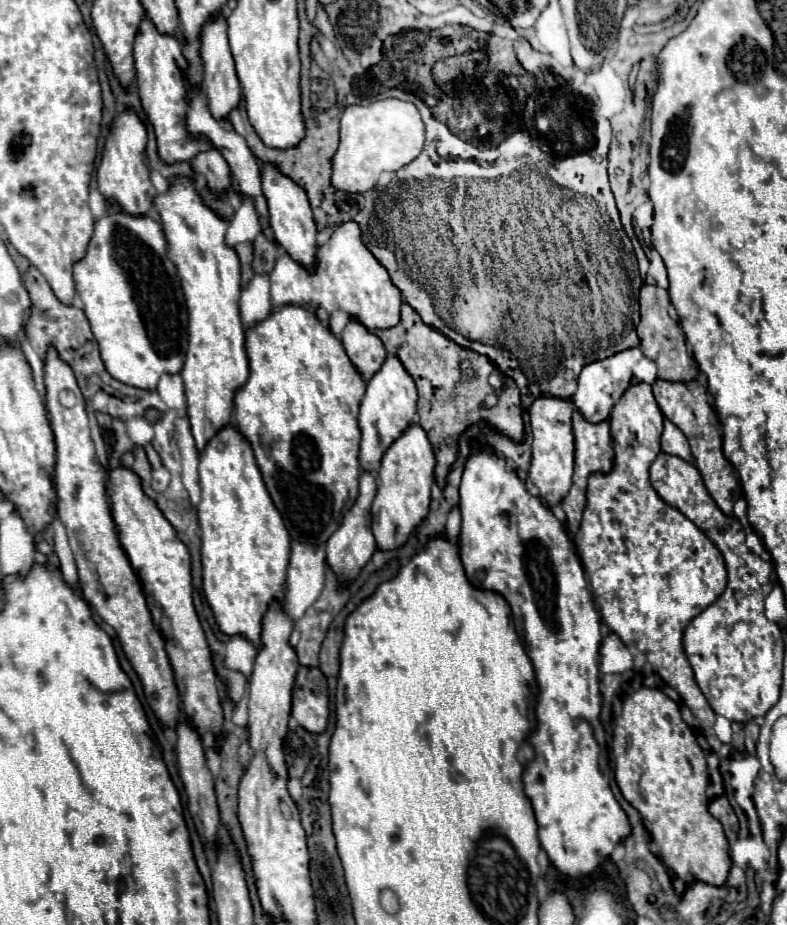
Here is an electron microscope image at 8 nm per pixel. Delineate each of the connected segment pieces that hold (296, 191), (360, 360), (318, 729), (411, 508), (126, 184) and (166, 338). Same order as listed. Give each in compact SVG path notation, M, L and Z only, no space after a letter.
M262 165L262 191L264 191L264 197L268 201L270 227L272 227L276 243L296 263L306 267L306 271L314 271L314 267L318 265L318 259L316 259L316 253L318 253L318 241L316 241L318 227L314 223L314 215L312 215L310 203L306 199L306 193L294 181L290 181L286 175L276 171L274 165Z
M350 319L344 329L342 345L364 381L370 381L374 371L378 371L378 367L382 367L386 361L386 349L382 341L354 319Z
M300 667L292 691L292 717L310 733L322 733L330 719L328 683L320 669Z
M410 425L382 457L378 471L378 493L372 503L372 533L380 551L394 551L406 545L412 531L430 511L430 489L434 483L434 451L420 425Z
M124 111L114 119L114 127L110 135L106 137L106 149L102 155L102 161L98 165L98 191L104 199L114 199L122 211L130 211L130 215L148 215L154 205L156 189L150 181L150 171L144 163L144 151L146 147L146 127L144 123L132 113Z
M108 205L106 215L94 225L86 257L74 265L74 281L77 297L74 305L88 317L106 371L110 371L114 379L144 391L156 391L162 375L182 371L182 359L186 359L188 347L188 311L178 271L166 251L166 237L160 223L150 217L130 217L118 207Z

